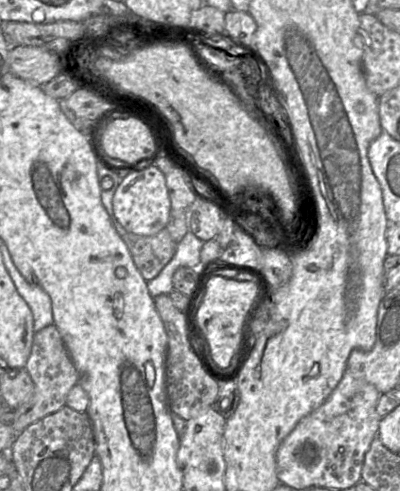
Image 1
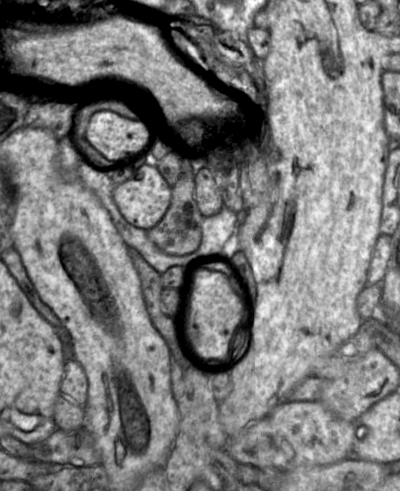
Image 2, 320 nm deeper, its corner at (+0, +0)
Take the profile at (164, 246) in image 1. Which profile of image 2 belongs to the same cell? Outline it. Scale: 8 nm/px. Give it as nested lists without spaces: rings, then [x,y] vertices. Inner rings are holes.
[[[182,173],[171,187],[171,201],[162,219],[147,230],[147,236],[160,250],[168,255],[184,256],[196,251],[201,242],[203,216],[195,199],[195,173]]]

